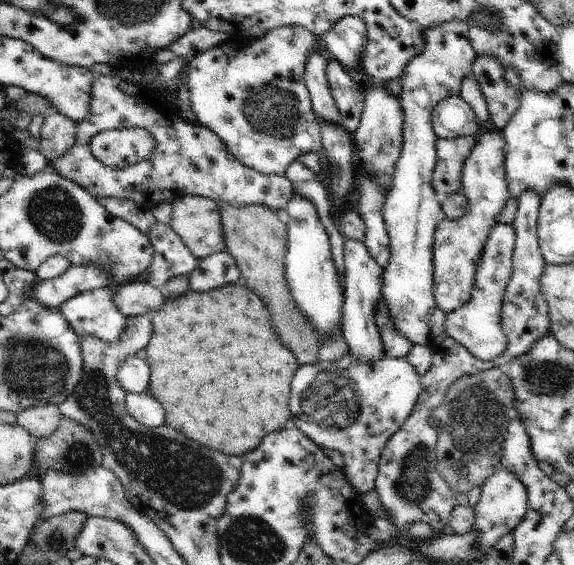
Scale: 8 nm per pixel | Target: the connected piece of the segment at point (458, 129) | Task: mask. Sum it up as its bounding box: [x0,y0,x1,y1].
[431,95,479,139]

